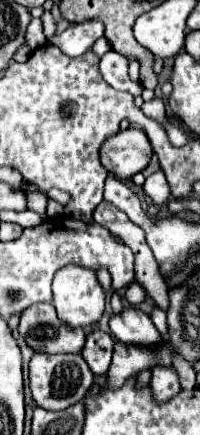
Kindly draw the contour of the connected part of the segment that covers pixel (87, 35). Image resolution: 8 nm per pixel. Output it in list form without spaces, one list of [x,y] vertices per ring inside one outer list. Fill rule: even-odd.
[[[89,19],[81,23],[71,23],[61,35],[49,39],[49,43],[61,47],[61,51],[65,51],[71,57],[77,57],[85,53],[85,49],[89,49],[99,37],[103,37],[101,21]]]

